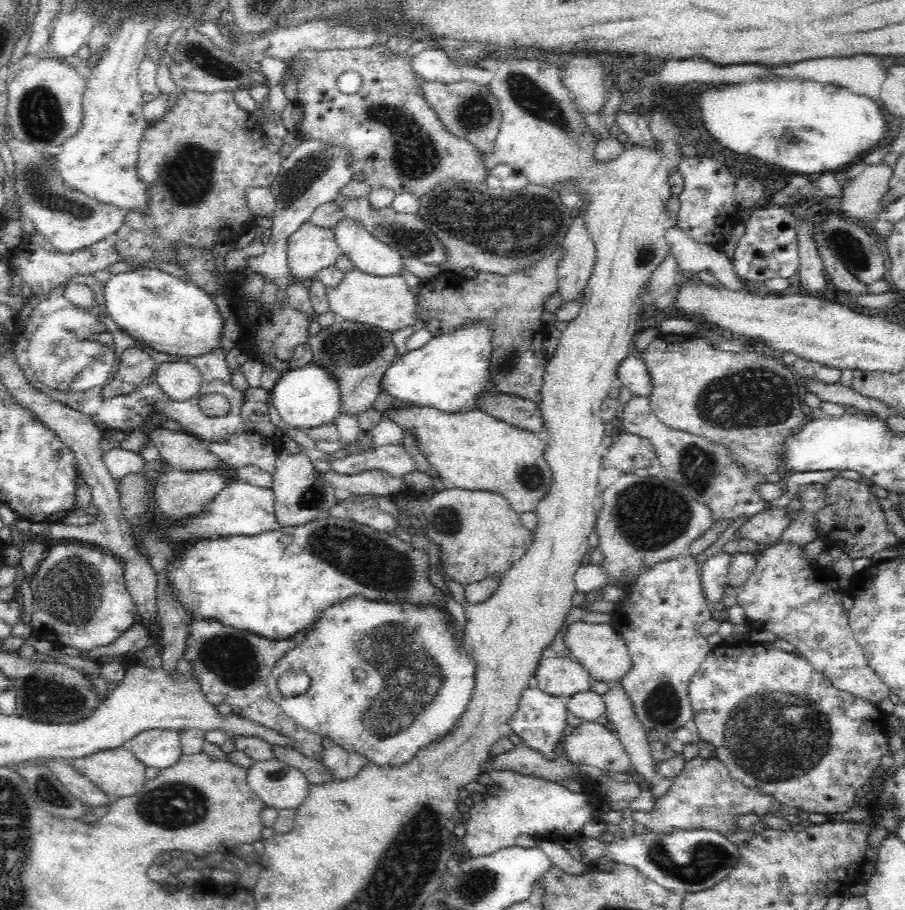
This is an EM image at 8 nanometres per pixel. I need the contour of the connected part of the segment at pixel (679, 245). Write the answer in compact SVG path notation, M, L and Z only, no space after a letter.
M672 226L665 234L669 250L673 252L680 270L691 276L708 269L720 284L732 290L747 290L742 280L733 269L731 259L724 252L723 246L710 246L694 241L679 228Z

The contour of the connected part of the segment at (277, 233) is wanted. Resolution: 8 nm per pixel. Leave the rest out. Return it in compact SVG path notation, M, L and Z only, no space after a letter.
M302 139L302 144L296 146L296 148L294 148L294 151L283 159L279 176L276 176L276 179L270 184L270 186L268 186L268 188L272 191L272 195L274 195L274 210L272 210L272 212L270 212L270 215L268 216L273 222L272 227L270 228L272 235L269 237L268 244L266 244L265 246L265 251L261 255L252 255L251 258L245 260L245 265L247 266L249 272L260 274L264 279L272 279L274 281L278 288L277 300L286 299L286 293L284 293L284 290L288 288L288 284L290 284L290 282L292 281L292 278L288 275L289 266L287 265L288 239L292 236L292 234L294 234L294 232L298 230L298 228L300 228L301 224L304 224L304 222L309 220L309 218L312 216L312 213L314 212L314 209L317 206L320 206L321 204L324 204L326 202L330 202L330 200L334 200L334 198L338 196L340 188L344 188L344 186L346 186L346 184L348 184L350 180L354 180L354 169L352 169L352 166L354 166L354 163L351 162L351 152L349 152L349 150L345 146L340 146L339 144L335 144L335 142L332 142L332 144L330 144L329 142L327 142L327 140Z

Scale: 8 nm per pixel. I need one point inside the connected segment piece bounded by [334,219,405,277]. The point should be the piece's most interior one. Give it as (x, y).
(371, 256)

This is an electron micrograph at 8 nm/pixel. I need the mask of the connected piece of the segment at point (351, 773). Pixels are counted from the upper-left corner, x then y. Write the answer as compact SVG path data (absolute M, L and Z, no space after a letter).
M326 739L322 751L322 764L325 764L335 776L336 781L354 778L360 768L368 764L368 759L357 752L348 752L332 739Z

